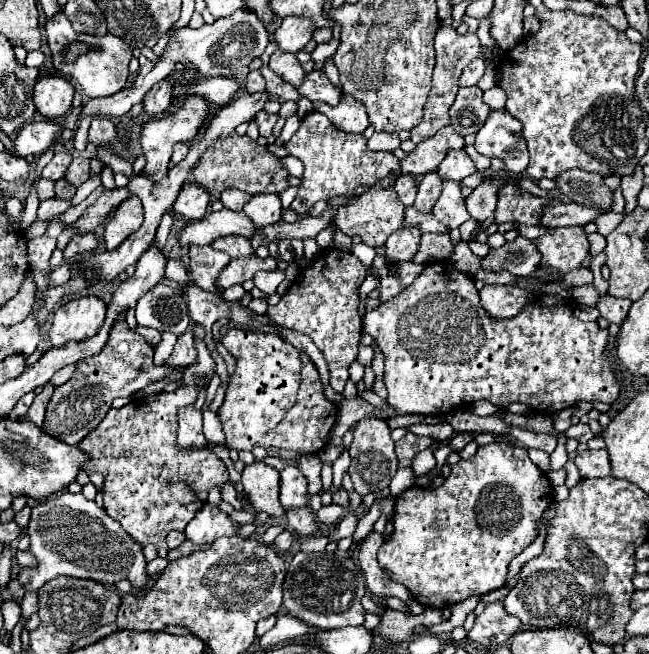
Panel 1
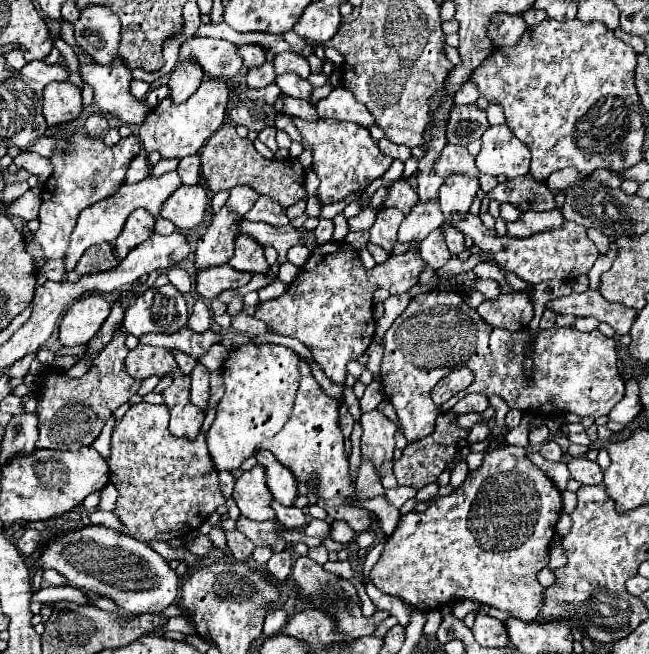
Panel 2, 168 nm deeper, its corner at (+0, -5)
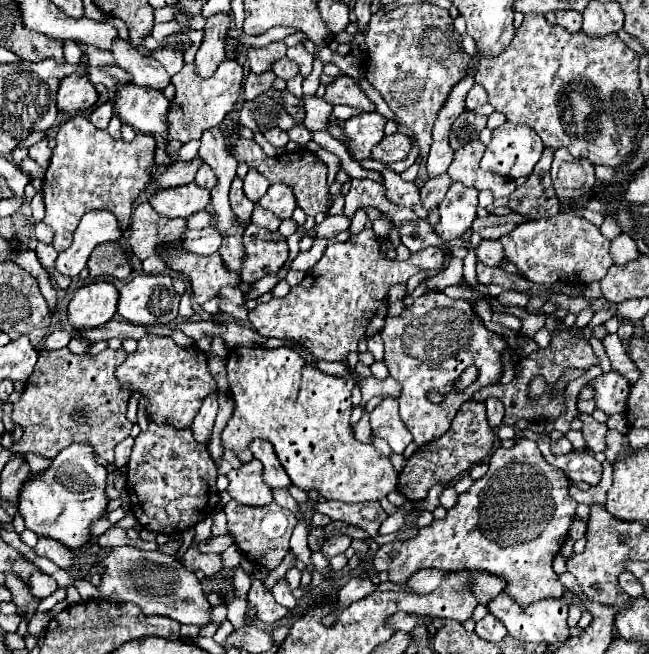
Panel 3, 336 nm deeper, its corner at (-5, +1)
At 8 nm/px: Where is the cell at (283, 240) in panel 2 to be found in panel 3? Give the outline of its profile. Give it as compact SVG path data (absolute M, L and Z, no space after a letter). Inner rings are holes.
M340 213L340 215L328 215L320 225L316 225L316 239L324 237L324 239L334 239L338 233L342 231L348 231L350 227L350 219Z

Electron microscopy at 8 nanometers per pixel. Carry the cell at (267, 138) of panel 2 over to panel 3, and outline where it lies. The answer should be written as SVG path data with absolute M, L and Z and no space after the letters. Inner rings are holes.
M274 127L274 129L268 129L266 133L264 133L264 137L274 145L274 147L284 147L290 139L288 139L288 135L286 135L286 131L282 131L282 129L278 129L278 127Z

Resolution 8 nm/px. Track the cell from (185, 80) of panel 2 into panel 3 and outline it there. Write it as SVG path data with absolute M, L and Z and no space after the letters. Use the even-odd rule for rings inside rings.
M220 11L212 17L206 19L206 27L204 27L204 41L196 53L196 69L202 77L210 77L216 67L226 59L226 37L228 37L228 29L230 29L230 13L228 11Z

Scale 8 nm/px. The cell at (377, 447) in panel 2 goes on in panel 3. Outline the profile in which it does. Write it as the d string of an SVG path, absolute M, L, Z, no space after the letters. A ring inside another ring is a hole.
M382 397L378 407L370 413L370 425L372 433L382 437L394 453L404 453L408 443L412 443L412 435L398 415L398 399L394 397Z

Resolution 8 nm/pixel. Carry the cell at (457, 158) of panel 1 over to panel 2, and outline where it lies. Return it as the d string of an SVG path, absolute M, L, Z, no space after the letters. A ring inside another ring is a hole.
M453 173L451 177L447 177L443 187L439 189L439 205L445 217L449 217L451 213L467 215L477 189L479 181L475 177L463 173Z

